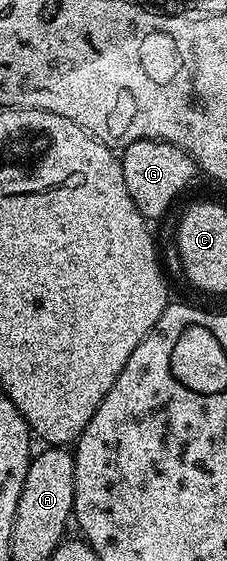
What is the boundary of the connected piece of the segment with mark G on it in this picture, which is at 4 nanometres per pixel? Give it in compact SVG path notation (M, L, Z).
M135 142L124 147L122 157L120 158L120 167L122 176L126 180L126 192L130 192L130 200L138 208L138 212L143 218L155 220L160 218L172 206L172 201L187 188L192 182L192 177L198 174L198 167L182 148L173 146L171 142Z

